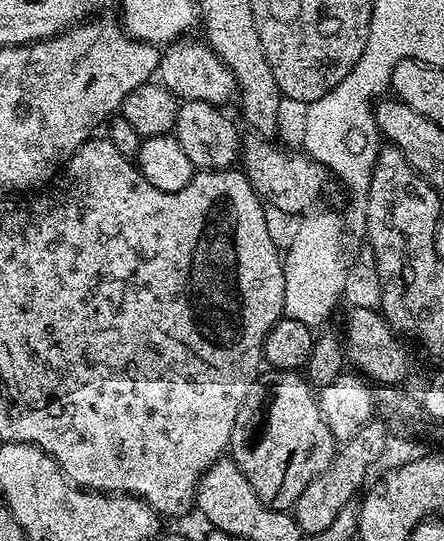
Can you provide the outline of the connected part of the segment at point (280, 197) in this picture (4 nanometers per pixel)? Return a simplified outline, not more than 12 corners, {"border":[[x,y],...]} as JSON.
{"border":[[248,132],[242,166],[257,194],[303,215],[330,175],[303,152]]}

